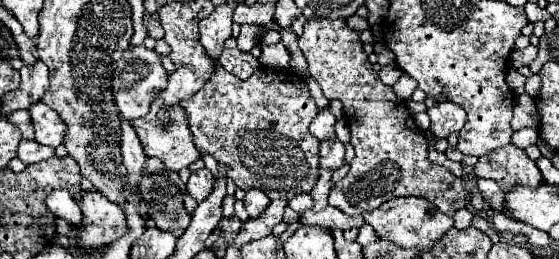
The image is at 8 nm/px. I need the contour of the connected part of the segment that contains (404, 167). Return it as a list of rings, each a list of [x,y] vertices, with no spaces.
[[[316,16],[314,20],[306,22],[302,35],[298,38],[298,46],[306,58],[310,76],[320,84],[324,96],[328,100],[340,100],[342,102],[344,120],[346,120],[350,134],[352,134],[350,144],[356,150],[356,156],[350,162],[348,174],[330,190],[330,196],[328,196],[330,206],[340,208],[348,216],[362,214],[366,210],[374,210],[380,204],[384,204],[392,198],[398,198],[398,196],[422,196],[422,198],[430,200],[434,206],[438,206],[438,210],[444,212],[446,216],[454,216],[456,210],[468,206],[466,198],[470,198],[470,194],[464,186],[464,180],[456,178],[444,166],[432,164],[428,160],[428,142],[424,138],[424,132],[416,126],[412,112],[408,110],[406,102],[402,98],[398,98],[390,86],[380,82],[378,74],[372,70],[372,64],[368,62],[368,56],[362,50],[362,42],[360,42],[358,32],[350,30],[346,26],[344,18],[328,20],[328,18]]]

